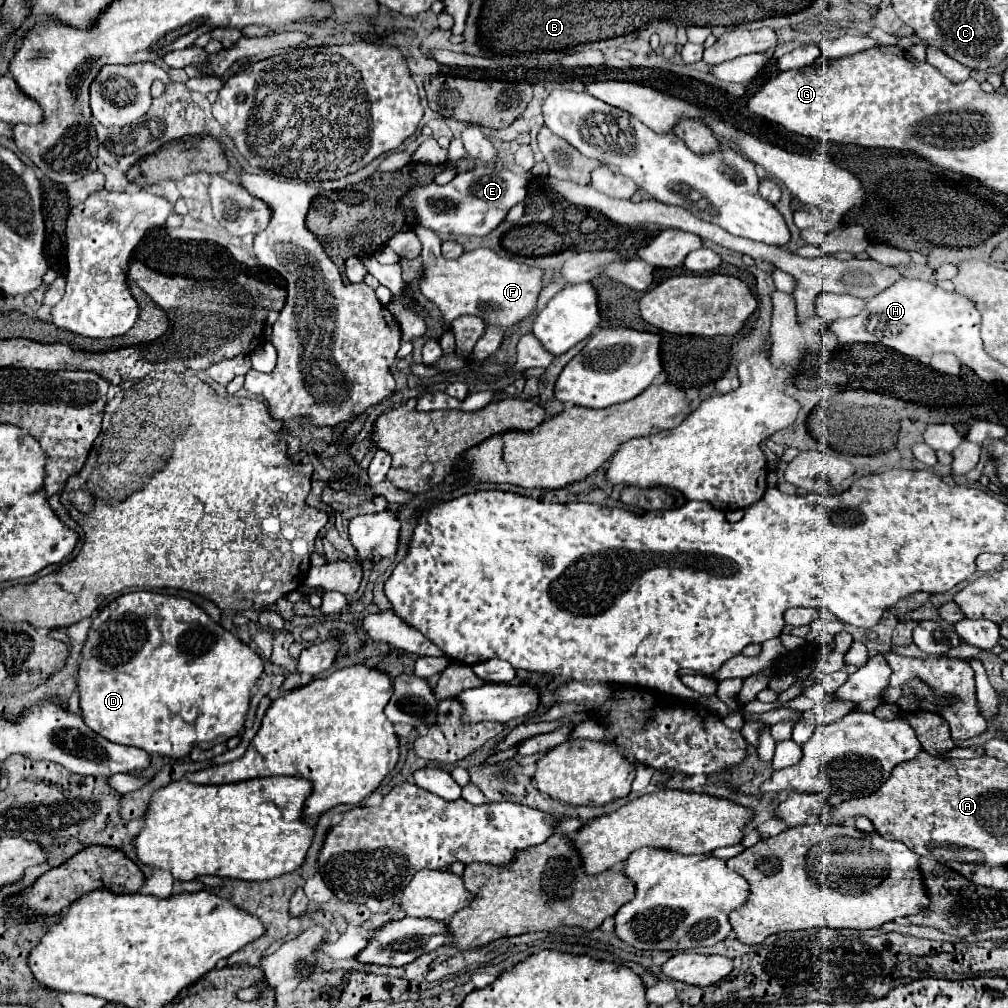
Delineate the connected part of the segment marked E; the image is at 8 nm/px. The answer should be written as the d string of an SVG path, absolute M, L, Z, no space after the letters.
M478 166L470 172L458 174L448 184L416 184L402 196L402 206L410 208L420 226L436 234L462 234L462 236L488 236L500 226L508 210L524 200L528 194L528 176L514 174L496 166Z

